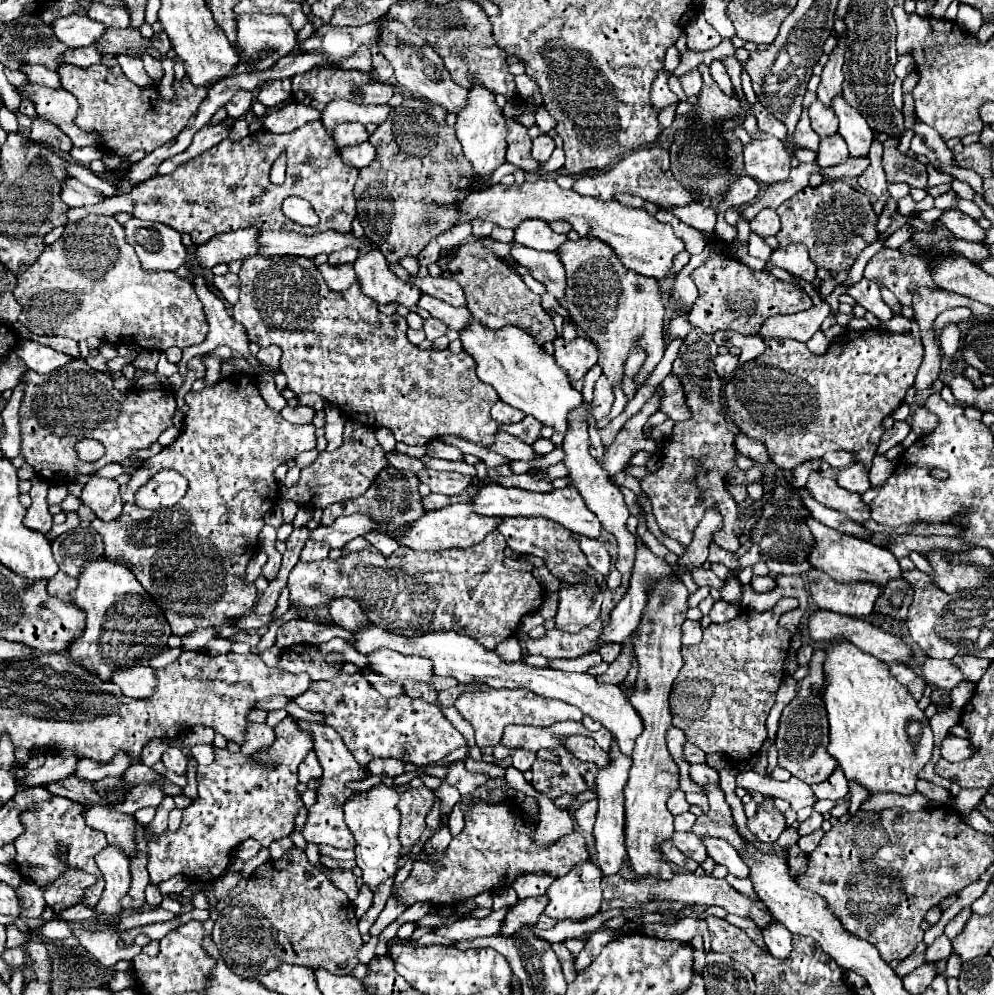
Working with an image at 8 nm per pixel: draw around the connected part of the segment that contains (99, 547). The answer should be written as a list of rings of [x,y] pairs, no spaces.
[[[77,526],[61,534],[51,546],[53,558],[59,564],[59,568],[73,578],[79,576],[87,560],[97,560],[99,556],[103,556],[103,540],[99,540],[99,534],[91,526]]]

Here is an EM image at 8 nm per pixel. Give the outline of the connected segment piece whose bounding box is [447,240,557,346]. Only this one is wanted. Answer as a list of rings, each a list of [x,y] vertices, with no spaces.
[[[479,240],[455,248],[453,256],[455,258],[447,264],[447,268],[451,276],[461,284],[467,298],[467,308],[475,320],[479,320],[487,328],[503,328],[507,324],[523,328],[535,338],[539,346],[557,338],[557,330],[553,326],[551,316],[541,308],[541,296],[533,294],[525,286],[523,278],[503,260],[499,260],[493,252],[483,248]]]

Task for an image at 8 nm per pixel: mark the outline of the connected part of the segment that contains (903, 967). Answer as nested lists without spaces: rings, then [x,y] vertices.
[[[925,953],[919,955],[912,955],[904,959],[899,967],[897,968],[895,974],[902,978],[903,976],[911,973],[921,965],[925,964],[927,961],[925,959]]]

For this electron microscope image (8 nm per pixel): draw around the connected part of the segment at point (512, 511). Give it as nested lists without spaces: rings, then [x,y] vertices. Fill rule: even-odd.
[[[481,484],[481,488],[477,490],[477,494],[469,500],[469,504],[473,504],[473,512],[481,514],[481,516],[499,516],[499,518],[507,518],[507,516],[543,516],[549,518],[561,526],[565,526],[567,530],[593,538],[597,540],[603,526],[597,520],[597,516],[583,504],[583,498],[579,496],[579,492],[575,492],[573,486],[561,488],[561,490],[553,490],[551,494],[535,494],[535,492],[527,492],[523,488],[505,488],[499,484]]]

